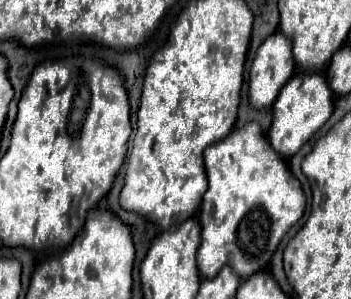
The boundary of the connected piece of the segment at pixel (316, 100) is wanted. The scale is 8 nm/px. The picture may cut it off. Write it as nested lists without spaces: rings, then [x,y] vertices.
[[[298,72],[296,76],[292,76],[274,102],[274,120],[268,132],[272,148],[282,158],[292,158],[300,150],[300,146],[308,142],[308,138],[316,134],[332,116],[332,104],[334,94],[330,92],[330,86],[320,72]]]

